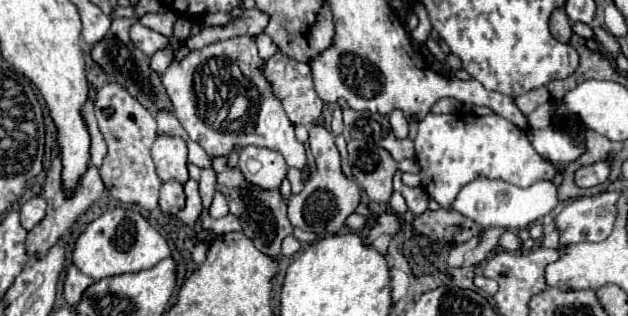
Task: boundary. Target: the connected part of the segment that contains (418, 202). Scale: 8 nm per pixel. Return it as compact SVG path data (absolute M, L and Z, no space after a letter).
M398 171L393 177L393 189L399 191L405 197L407 207L415 215L419 215L419 213L423 213L427 209L427 205L429 205L427 191L423 187L407 187L407 185L404 185L401 180L401 173L398 173Z

